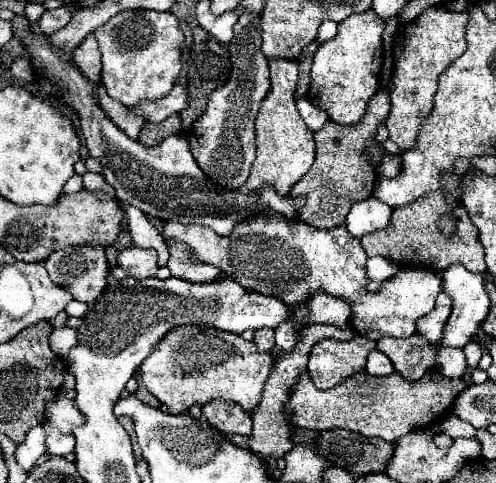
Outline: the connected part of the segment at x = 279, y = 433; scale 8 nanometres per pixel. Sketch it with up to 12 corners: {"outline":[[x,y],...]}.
{"outline":[[308,325],[294,351],[278,353],[252,411],[248,447],[262,457],[292,449],[284,415],[290,387],[322,339],[348,341],[352,327]]}

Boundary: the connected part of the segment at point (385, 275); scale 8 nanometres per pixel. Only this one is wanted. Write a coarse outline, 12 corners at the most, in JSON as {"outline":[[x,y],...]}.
{"outline":[[368,259],[368,289],[376,291],[398,271],[396,263]]}

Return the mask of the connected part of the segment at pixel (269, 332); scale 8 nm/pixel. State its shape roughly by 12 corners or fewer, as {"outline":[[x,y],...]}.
{"outline":[[270,327],[254,331],[258,351],[274,349],[274,329]]}

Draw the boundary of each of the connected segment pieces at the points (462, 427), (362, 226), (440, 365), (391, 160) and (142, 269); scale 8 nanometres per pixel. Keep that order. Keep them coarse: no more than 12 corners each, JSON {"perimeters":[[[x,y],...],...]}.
{"perimeters":[[[444,417],[438,431],[458,437],[476,437],[470,423],[458,417]],[[368,197],[354,203],[346,227],[354,237],[388,225],[392,207]],[[438,347],[436,369],[450,379],[466,371],[462,349]],[[386,155],[380,167],[382,177],[400,175],[400,155]],[[128,247],[118,265],[134,279],[154,277],[154,251]]]}

